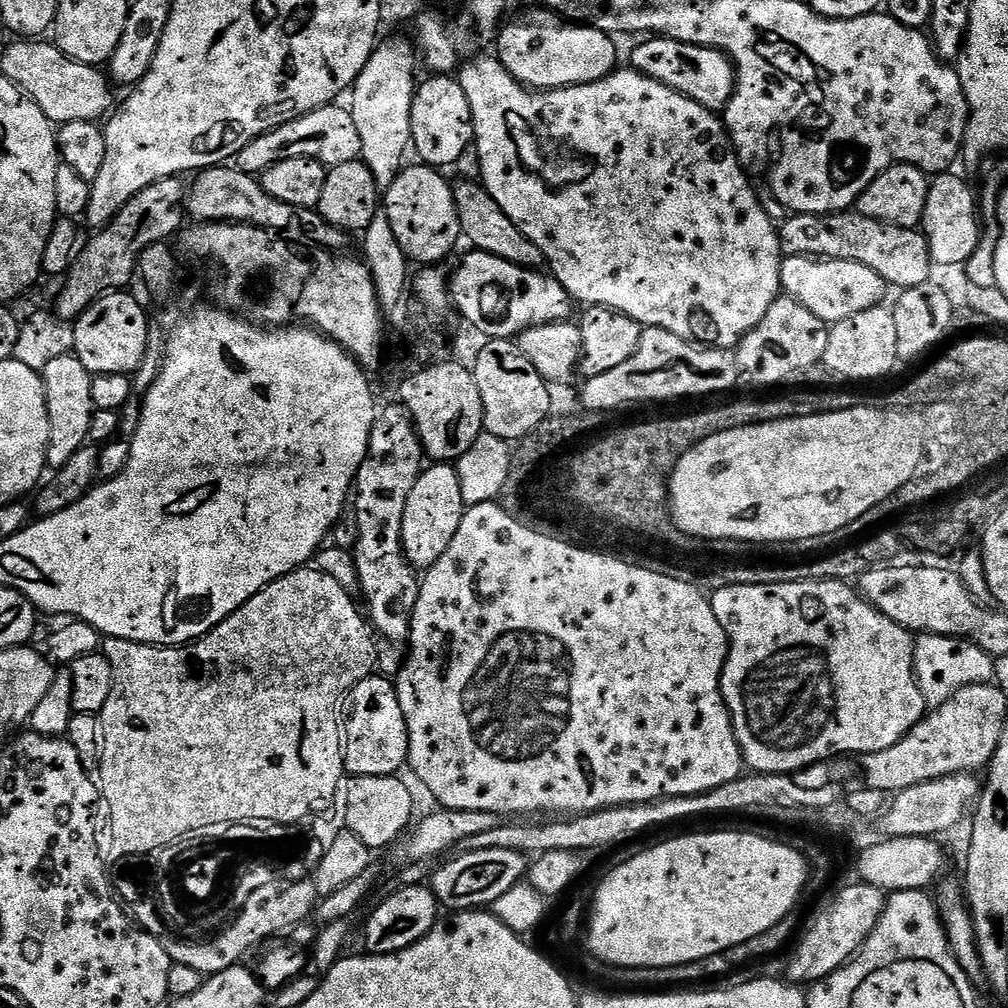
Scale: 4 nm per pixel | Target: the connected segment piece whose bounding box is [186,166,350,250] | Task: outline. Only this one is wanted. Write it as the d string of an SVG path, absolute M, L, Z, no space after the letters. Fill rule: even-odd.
M217 166L205 168L195 173L193 184L186 188L186 212L196 222L227 222L229 224L252 224L255 228L266 228L277 234L287 233L287 228L292 223L301 224L310 235L316 239L315 243L325 250L344 250L350 240L349 233L342 228L336 228L333 224L327 224L316 210L298 210L286 202L278 202L278 198L270 198L266 190L260 185L259 179L248 172L241 172L235 166Z

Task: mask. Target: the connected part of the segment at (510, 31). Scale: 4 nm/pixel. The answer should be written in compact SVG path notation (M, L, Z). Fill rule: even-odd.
M551 10L535 11L526 13L521 20L510 21L511 19L509 19L499 29L498 35L495 37L495 39L497 38L496 49L494 49L495 55L502 62L504 69L518 83L523 84L526 88L535 88L537 90L569 88L579 84L598 82L602 78L606 78L611 72L617 71L616 44L612 41L615 39L609 33L597 28L590 28L587 24L565 22Z

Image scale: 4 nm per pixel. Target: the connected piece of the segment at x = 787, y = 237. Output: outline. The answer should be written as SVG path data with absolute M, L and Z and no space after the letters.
M829 212L827 216L818 214L792 214L789 220L779 225L780 250L784 256L814 256L826 260L853 260L862 262L862 266L870 266L884 279L885 285L896 287L896 290L913 288L929 283L932 277L932 255L927 238L919 227L903 228L886 222L878 222L874 218L866 218L861 212Z

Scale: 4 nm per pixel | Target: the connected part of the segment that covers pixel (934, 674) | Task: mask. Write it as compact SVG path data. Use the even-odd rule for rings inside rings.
M920 634L915 637L914 662L916 663L916 681L928 706L944 704L958 690L971 684L987 684L993 679L993 657L987 656L971 640L962 640L955 636L929 636Z

